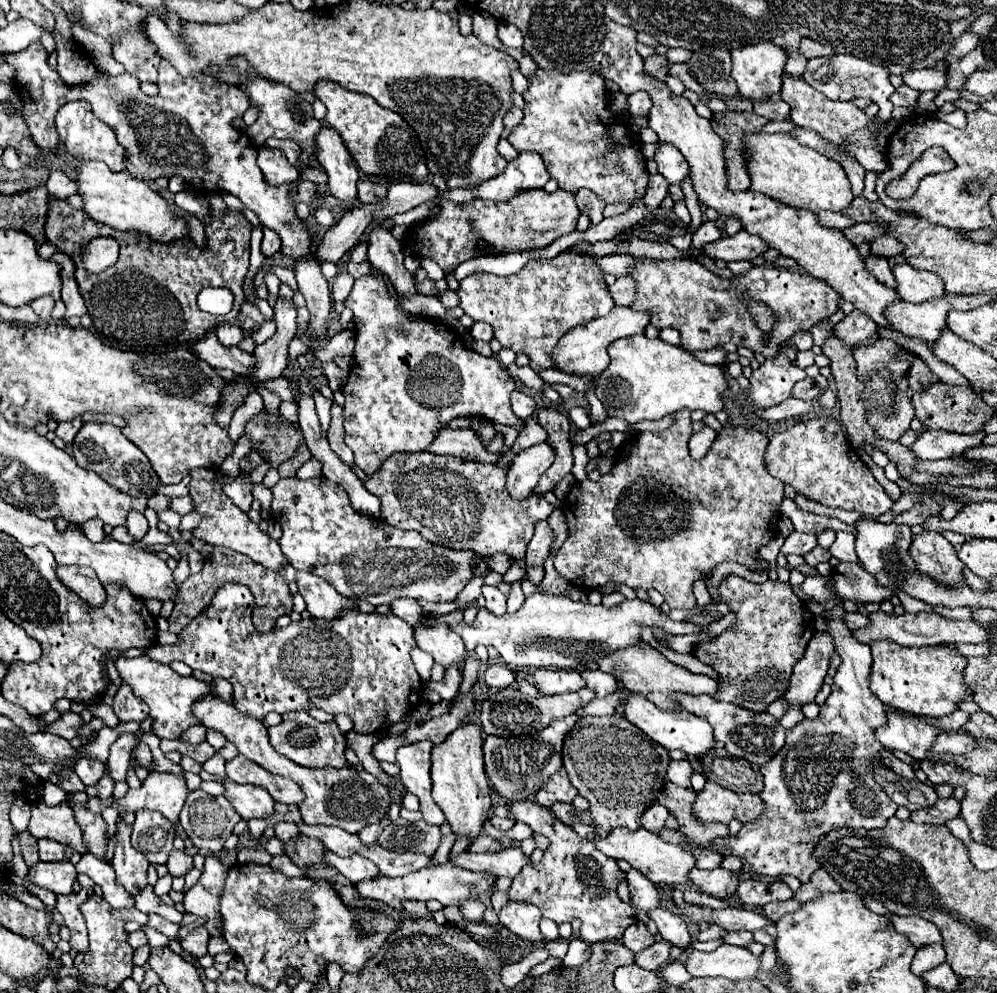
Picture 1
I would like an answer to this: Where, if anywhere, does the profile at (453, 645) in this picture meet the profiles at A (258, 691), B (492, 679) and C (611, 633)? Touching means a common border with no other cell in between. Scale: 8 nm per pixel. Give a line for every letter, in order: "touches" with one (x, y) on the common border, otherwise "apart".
A: touches (413, 635)
B: apart
C: touches (461, 638)

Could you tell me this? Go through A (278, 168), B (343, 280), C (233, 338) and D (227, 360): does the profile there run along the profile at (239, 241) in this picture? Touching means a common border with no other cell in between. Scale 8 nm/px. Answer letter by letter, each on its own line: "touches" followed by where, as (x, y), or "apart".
A: apart
B: apart
C: touches (224, 322)
D: touches (203, 337)

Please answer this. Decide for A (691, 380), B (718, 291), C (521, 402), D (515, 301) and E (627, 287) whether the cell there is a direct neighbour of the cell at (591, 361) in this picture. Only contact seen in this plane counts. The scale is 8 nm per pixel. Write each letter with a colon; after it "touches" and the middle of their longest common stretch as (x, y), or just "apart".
A: touches (608, 352)
B: touches (644, 309)
C: apart
D: touches (570, 329)
E: touches (624, 305)

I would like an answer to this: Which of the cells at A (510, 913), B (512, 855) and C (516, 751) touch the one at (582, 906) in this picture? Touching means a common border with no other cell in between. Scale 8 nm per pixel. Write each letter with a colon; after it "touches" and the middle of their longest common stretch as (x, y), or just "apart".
A: touches (528, 904)
B: touches (521, 869)
C: touches (519, 800)

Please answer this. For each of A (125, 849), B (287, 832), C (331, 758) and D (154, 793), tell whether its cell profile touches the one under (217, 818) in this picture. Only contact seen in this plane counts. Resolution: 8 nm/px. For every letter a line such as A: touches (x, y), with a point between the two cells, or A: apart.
A: apart
B: apart
C: apart
D: touches (178, 818)

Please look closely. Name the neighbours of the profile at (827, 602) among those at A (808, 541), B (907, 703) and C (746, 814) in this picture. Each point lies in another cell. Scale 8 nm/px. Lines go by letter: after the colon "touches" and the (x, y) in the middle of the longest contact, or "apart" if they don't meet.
A: apart
B: touches (869, 682)
C: touches (763, 813)

